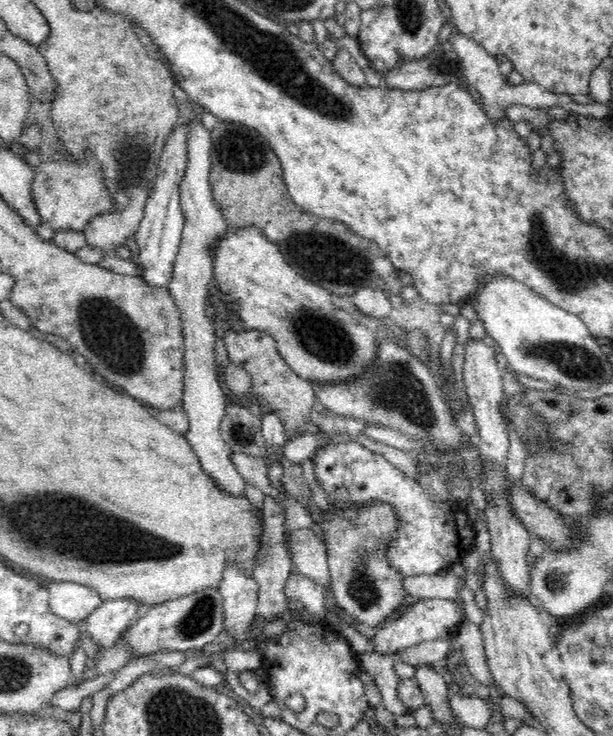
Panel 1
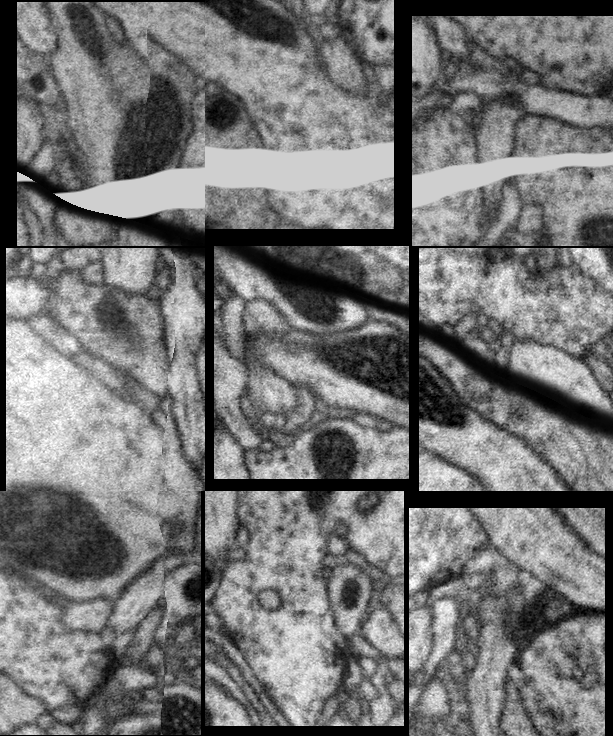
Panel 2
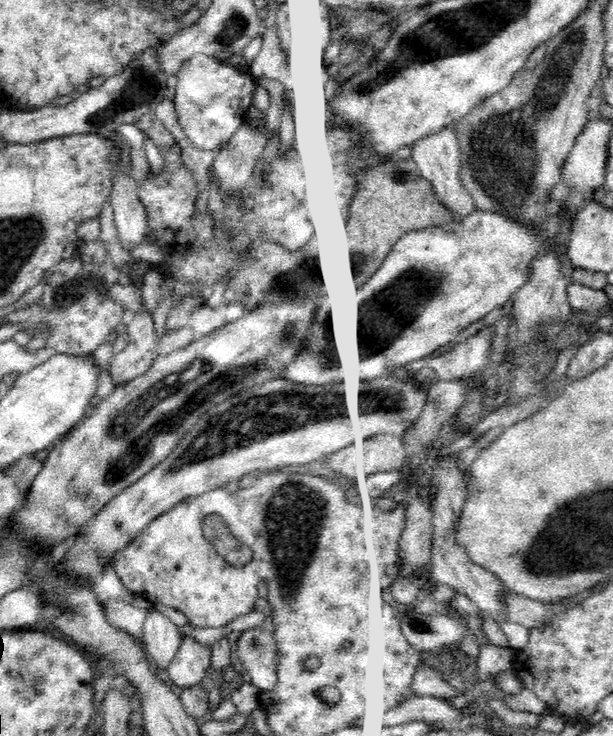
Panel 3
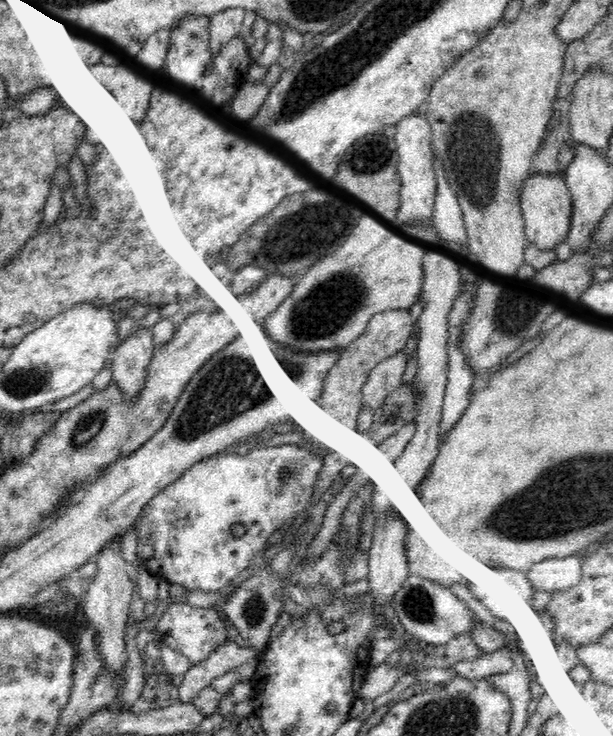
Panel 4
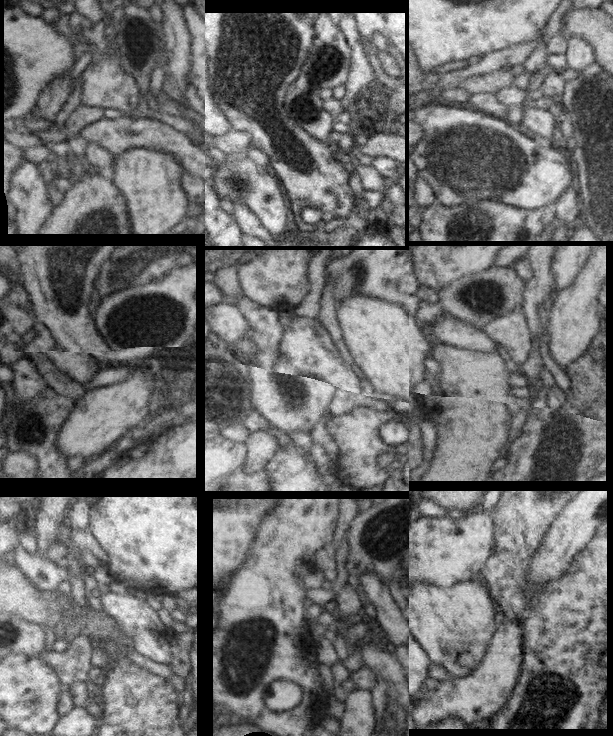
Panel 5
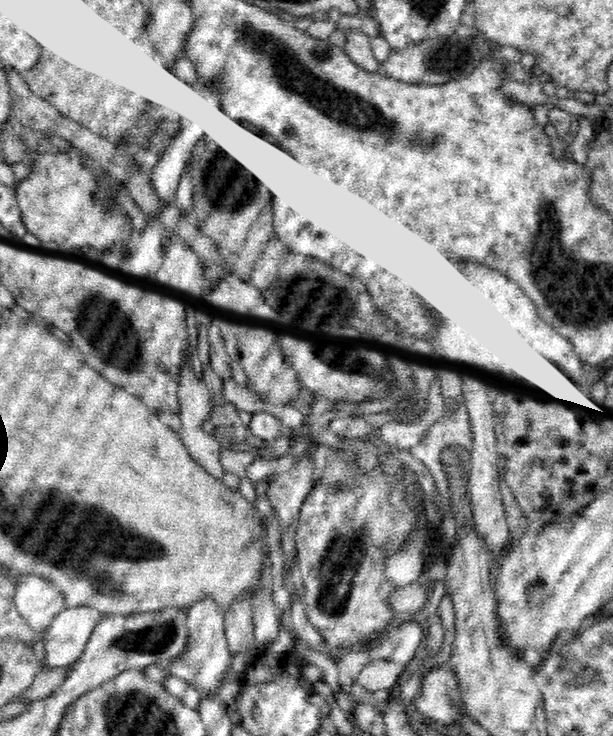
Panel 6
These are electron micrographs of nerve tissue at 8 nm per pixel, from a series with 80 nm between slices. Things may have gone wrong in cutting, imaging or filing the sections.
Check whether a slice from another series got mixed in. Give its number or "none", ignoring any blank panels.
5

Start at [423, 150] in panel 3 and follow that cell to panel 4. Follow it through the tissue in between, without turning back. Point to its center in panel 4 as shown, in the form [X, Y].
[418, 190]

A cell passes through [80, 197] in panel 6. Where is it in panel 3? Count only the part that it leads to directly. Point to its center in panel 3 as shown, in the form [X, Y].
[601, 241]

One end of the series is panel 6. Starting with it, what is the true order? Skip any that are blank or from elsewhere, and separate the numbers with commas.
6, 1, 4, 2, 3

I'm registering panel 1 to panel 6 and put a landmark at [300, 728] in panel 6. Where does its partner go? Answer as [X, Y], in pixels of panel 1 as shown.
[336, 707]

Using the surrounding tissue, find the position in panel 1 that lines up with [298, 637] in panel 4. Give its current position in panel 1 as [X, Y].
[324, 630]

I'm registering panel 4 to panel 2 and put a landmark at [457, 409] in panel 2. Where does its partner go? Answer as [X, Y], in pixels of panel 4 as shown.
[172, 430]

